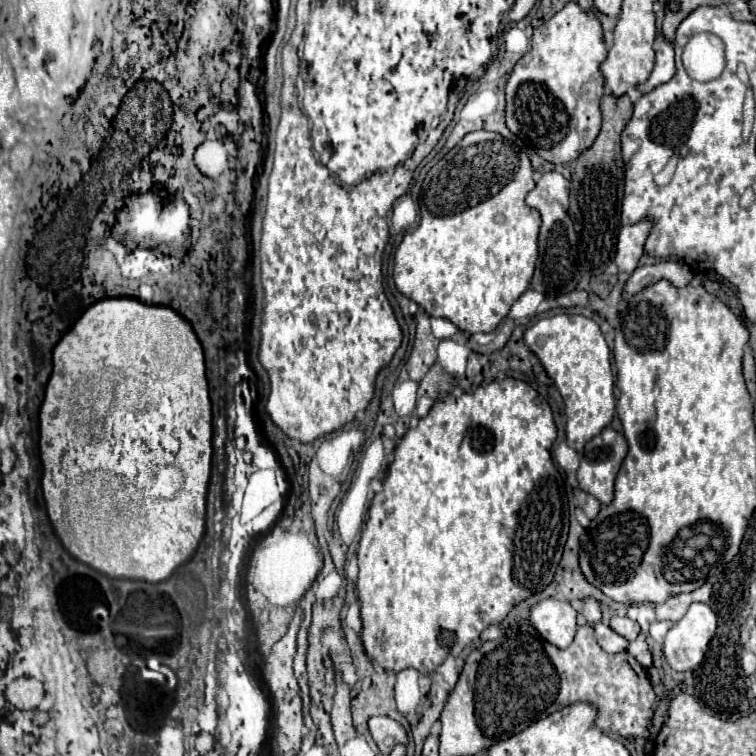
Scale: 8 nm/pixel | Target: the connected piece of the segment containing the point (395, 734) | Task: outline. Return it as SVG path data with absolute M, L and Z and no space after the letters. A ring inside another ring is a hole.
M374 716L368 720L372 740L382 754L390 754L396 744L408 744L408 734L404 726L388 716Z

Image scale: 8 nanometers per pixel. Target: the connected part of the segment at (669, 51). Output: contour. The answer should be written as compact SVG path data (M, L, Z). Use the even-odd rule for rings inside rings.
M666 38L658 40L656 42L656 64L654 64L654 70L652 70L650 78L642 86L638 86L638 90L640 92L650 92L652 88L668 82L674 76L674 72L676 72L676 68L674 68L674 46Z

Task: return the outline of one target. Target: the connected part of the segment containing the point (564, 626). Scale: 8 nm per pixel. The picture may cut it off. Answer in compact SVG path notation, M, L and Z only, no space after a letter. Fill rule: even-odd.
M546 598L532 606L530 622L550 644L558 648L568 648L576 634L578 612L570 602L560 602L556 598Z

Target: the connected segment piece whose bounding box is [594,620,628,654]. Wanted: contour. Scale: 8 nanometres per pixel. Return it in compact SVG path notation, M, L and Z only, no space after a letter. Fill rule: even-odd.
M596 622L594 626L596 632L596 640L598 644L608 652L608 654L616 654L616 652L624 652L628 648L628 640L622 638L620 634L616 634L606 622Z

